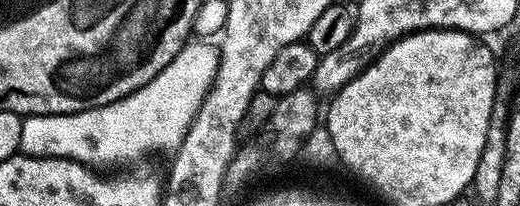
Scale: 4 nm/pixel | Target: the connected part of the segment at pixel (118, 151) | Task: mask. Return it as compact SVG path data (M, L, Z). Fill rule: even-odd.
M188 41L184 47L141 89L113 101L109 105L94 107L88 111L78 111L72 115L29 115L21 125L21 141L19 151L25 155L52 155L54 159L75 159L95 169L111 167L114 163L131 163L142 155L151 155L154 151L173 153L181 145L193 117L197 117L197 109L201 109L201 101L209 93L219 68L219 52L207 41Z

